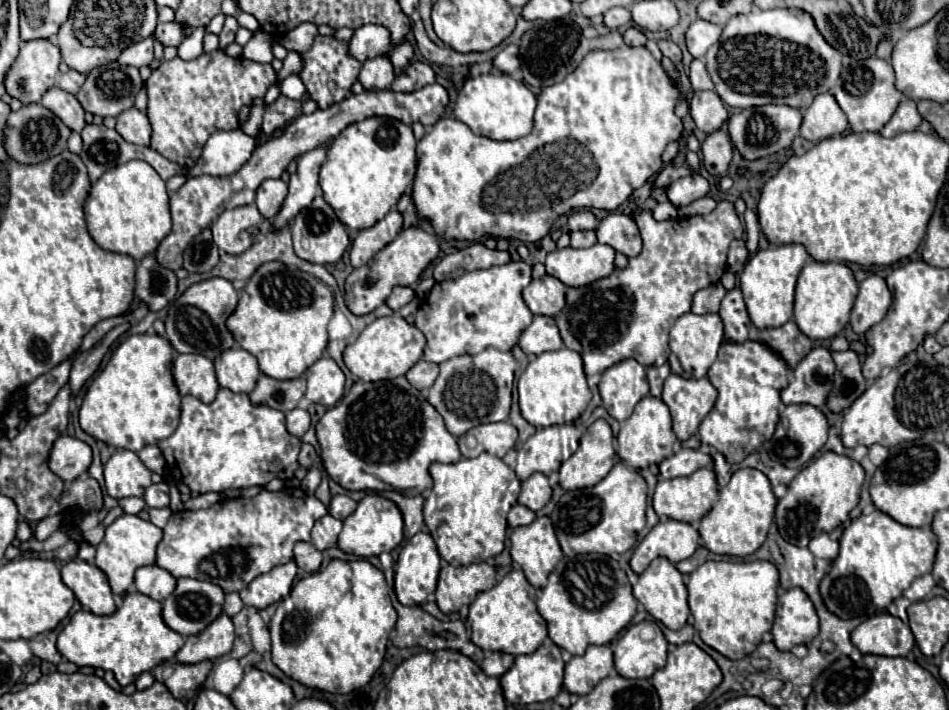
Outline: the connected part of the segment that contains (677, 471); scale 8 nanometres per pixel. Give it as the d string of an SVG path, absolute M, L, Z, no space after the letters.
M682 449L660 463L660 475L664 479L674 479L690 475L702 467L712 467L710 455L704 455L696 449Z

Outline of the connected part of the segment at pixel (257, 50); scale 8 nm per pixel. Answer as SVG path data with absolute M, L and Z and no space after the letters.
M264 31L254 33L254 37L244 45L242 57L256 61L256 63L270 63L274 59L274 55L272 55L272 45L268 41L268 33L264 33Z

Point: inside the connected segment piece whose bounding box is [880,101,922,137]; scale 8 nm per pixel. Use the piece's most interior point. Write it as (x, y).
(906, 118)

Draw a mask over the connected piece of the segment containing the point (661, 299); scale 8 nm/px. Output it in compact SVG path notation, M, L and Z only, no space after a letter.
M720 201L718 207L706 217L696 215L672 221L654 221L650 211L642 211L636 217L636 225L644 241L642 253L636 259L630 259L626 269L614 269L614 273L606 279L600 279L588 287L568 289L566 309L556 315L556 323L560 327L560 337L564 345L580 353L588 377L604 373L610 365L624 359L636 359L644 367L664 365L670 355L668 329L678 317L690 311L692 295L698 289L704 289L722 277L722 273L726 271L726 253L730 241L744 235L744 227L736 215L734 203L730 201Z

